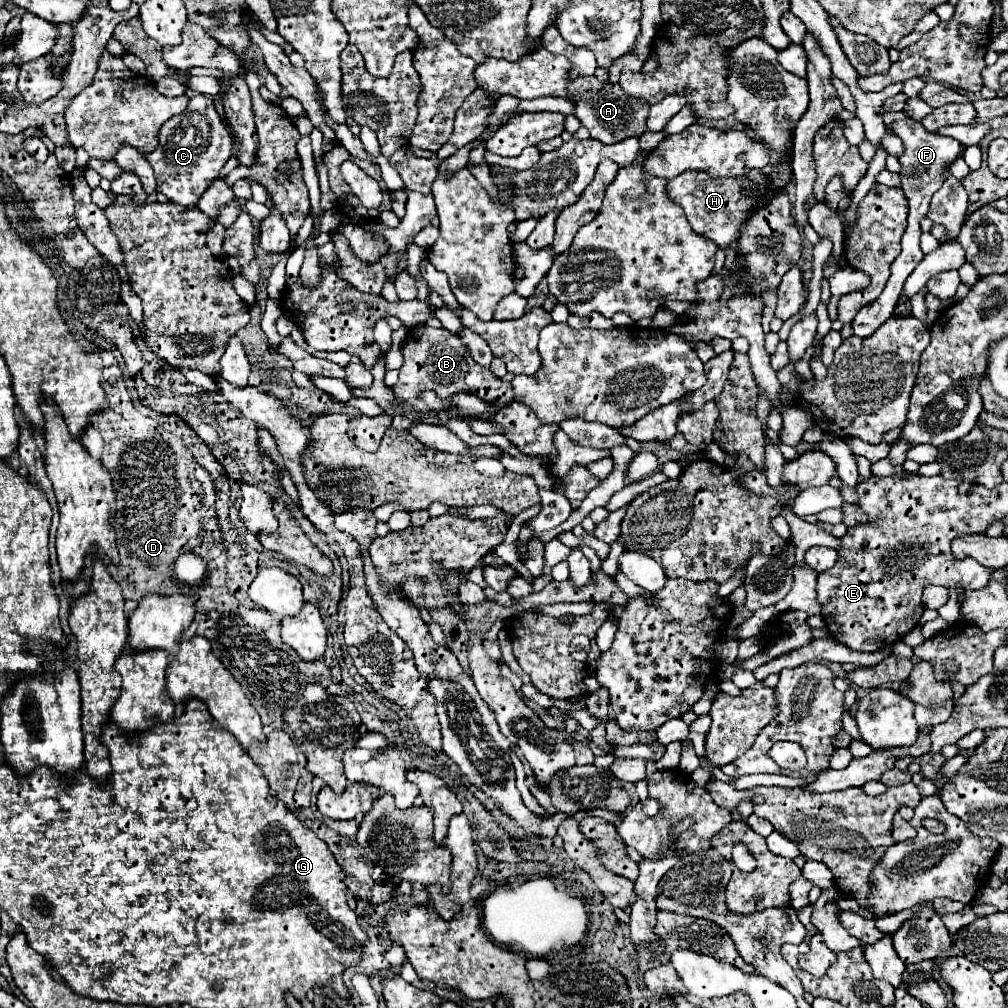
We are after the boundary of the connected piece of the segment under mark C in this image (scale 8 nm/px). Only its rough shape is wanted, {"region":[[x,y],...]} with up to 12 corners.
{"region":[[210,96],[164,122],[144,158],[158,192],[192,208],[234,140]]}

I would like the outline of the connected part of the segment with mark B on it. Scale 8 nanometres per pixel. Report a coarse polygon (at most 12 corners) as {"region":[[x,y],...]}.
{"region":[[424,324],[408,332],[394,392],[432,424],[418,398],[472,392],[498,412],[510,382],[476,364],[460,336]]}

